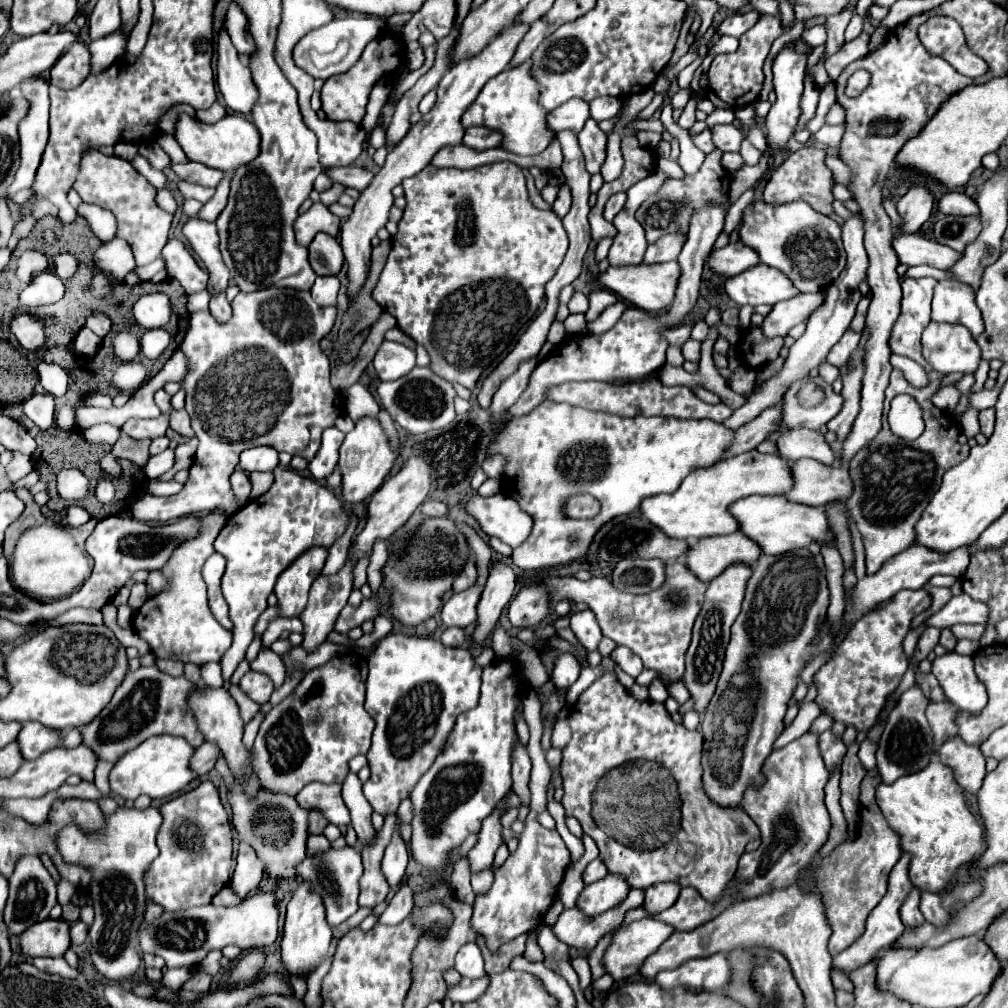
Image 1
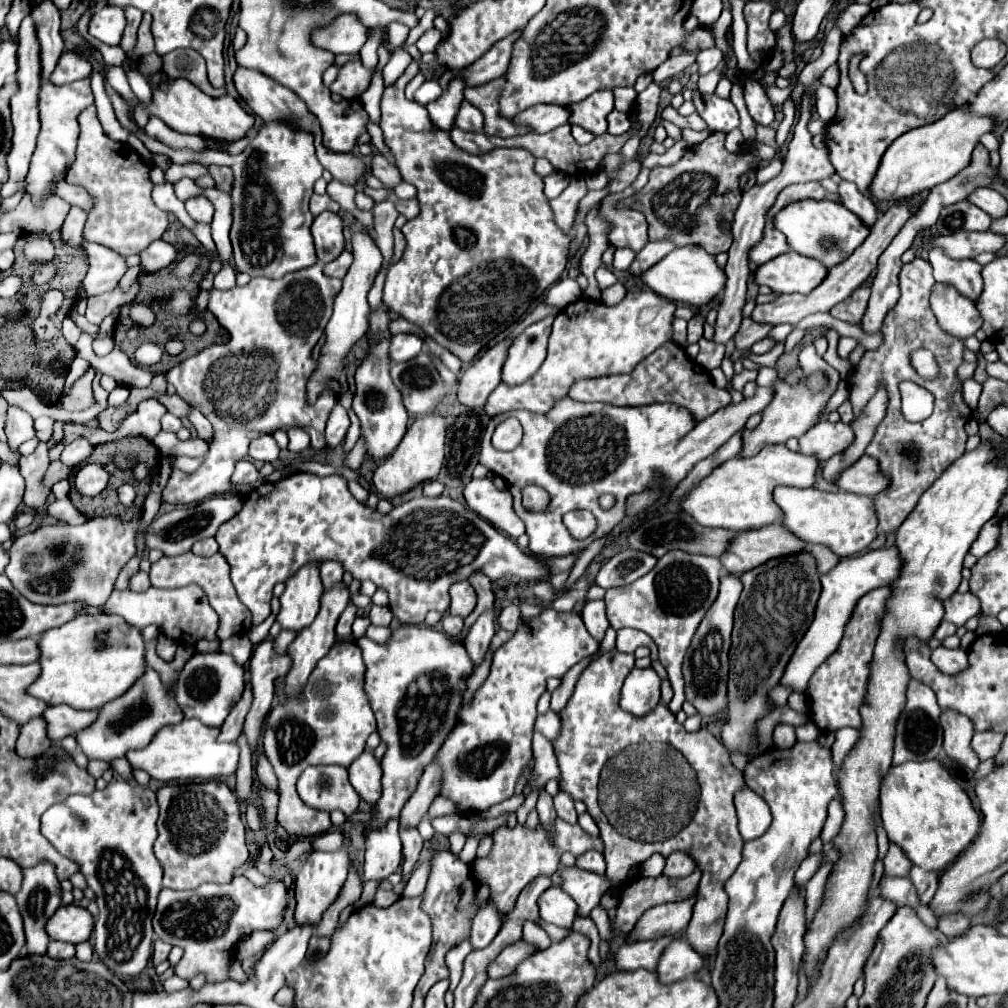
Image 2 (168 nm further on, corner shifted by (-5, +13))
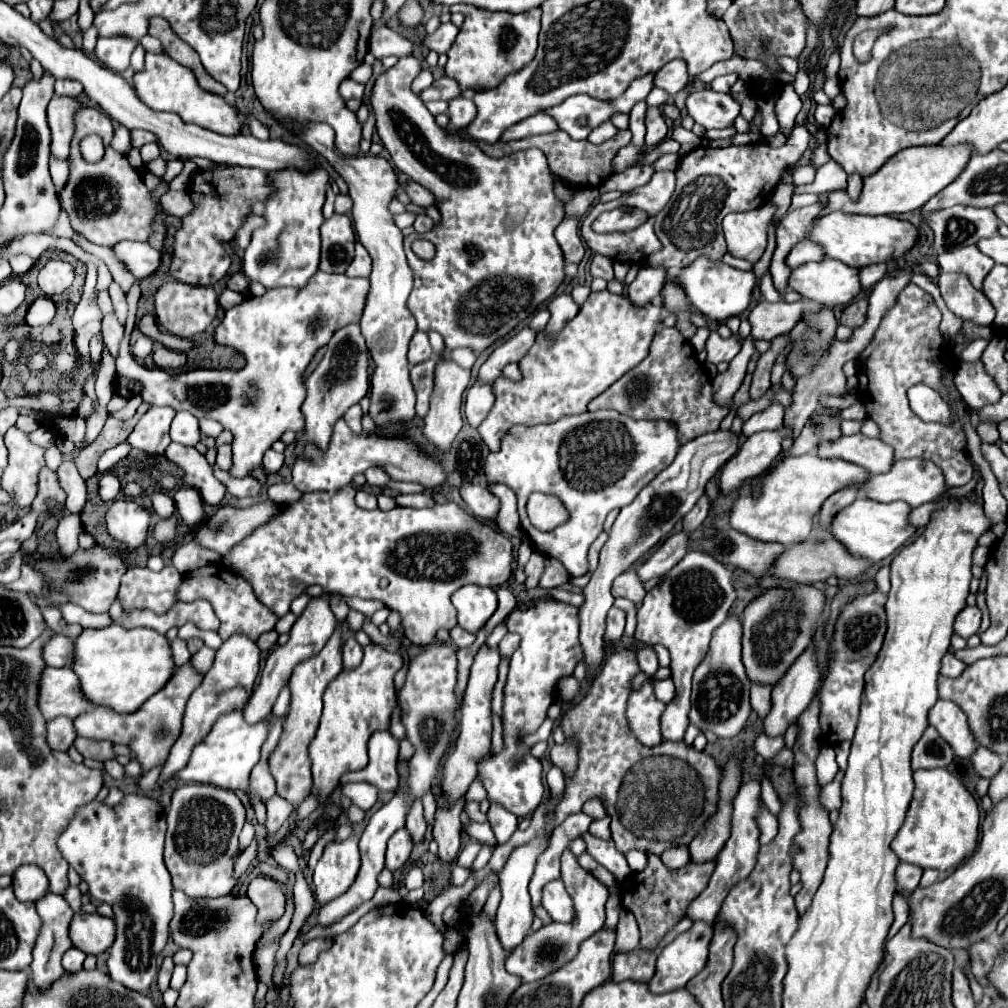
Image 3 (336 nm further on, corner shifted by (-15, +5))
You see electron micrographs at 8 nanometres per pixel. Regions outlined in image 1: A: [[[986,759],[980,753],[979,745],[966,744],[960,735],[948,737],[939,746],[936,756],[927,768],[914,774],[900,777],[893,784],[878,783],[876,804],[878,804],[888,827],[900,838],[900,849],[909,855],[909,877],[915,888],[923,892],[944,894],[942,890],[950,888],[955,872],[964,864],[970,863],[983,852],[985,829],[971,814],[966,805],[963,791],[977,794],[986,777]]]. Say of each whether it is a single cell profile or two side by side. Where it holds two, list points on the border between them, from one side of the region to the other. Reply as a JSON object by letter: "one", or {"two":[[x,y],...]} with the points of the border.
{"A":{"two":[[934,757],[952,772],[955,782],[963,790]]}}

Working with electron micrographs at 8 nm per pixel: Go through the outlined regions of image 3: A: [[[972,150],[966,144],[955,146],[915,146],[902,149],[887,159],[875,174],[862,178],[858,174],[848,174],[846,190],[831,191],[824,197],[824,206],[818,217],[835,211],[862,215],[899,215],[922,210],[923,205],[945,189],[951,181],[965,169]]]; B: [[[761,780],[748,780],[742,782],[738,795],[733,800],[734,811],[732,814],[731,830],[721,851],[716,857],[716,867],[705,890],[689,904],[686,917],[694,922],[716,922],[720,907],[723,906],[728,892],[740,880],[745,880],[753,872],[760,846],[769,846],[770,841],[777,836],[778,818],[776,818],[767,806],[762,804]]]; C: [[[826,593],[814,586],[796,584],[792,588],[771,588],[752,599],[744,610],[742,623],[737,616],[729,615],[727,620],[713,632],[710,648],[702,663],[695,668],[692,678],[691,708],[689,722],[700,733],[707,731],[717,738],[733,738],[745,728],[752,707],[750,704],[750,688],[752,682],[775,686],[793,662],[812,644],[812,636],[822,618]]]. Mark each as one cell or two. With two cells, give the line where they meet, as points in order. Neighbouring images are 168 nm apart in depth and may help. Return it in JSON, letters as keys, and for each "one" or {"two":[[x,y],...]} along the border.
{"A":{"two":[[863,178],[860,192],[855,199],[848,196],[846,189]]},"B":{"two":[[763,805],[757,814],[758,841],[760,845]]},"C":{"two":[[742,623],[741,659],[747,677],[751,682]]}}

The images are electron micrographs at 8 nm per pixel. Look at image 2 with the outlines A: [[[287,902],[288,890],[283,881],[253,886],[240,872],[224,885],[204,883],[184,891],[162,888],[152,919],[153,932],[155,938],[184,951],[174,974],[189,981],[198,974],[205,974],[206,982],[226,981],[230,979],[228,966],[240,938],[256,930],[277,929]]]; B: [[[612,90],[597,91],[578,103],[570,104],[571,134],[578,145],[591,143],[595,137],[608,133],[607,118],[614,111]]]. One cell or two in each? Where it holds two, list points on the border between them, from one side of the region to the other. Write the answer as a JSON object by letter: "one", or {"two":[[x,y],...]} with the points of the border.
{"A":"one","B":{"two":[[570,124],[580,125],[595,136]]}}

